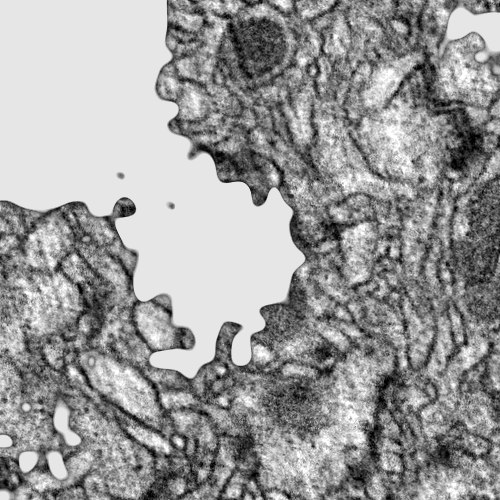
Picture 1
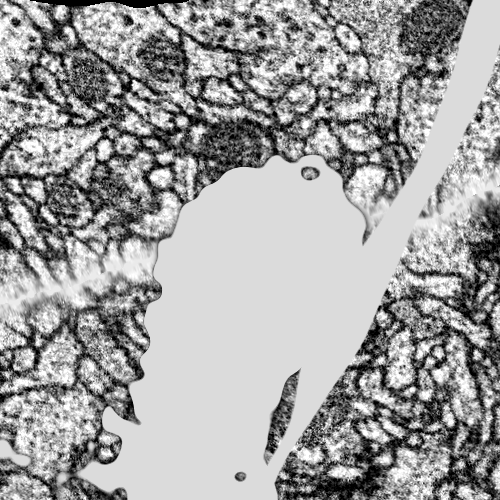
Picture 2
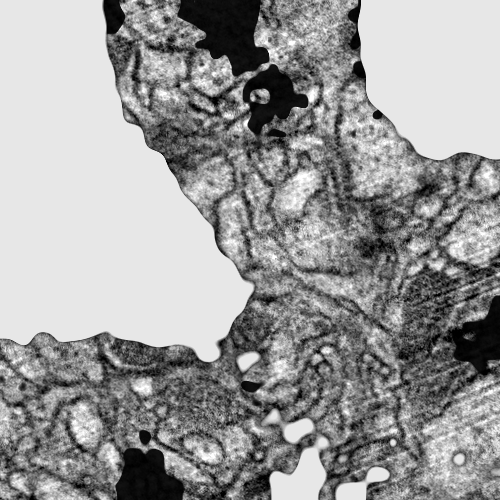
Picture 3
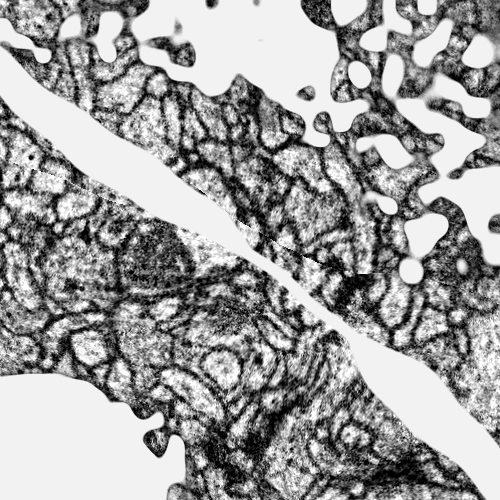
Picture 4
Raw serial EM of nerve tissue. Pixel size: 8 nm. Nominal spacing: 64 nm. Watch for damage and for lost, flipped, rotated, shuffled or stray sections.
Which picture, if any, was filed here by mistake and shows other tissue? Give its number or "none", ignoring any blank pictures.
none

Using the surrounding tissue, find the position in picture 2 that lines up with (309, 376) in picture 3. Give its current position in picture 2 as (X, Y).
(422, 379)

